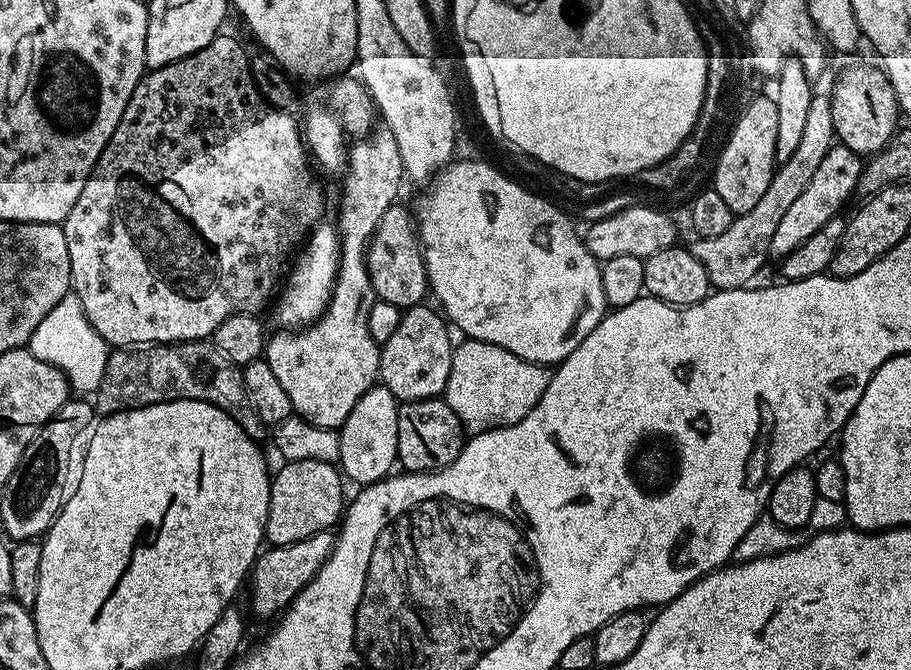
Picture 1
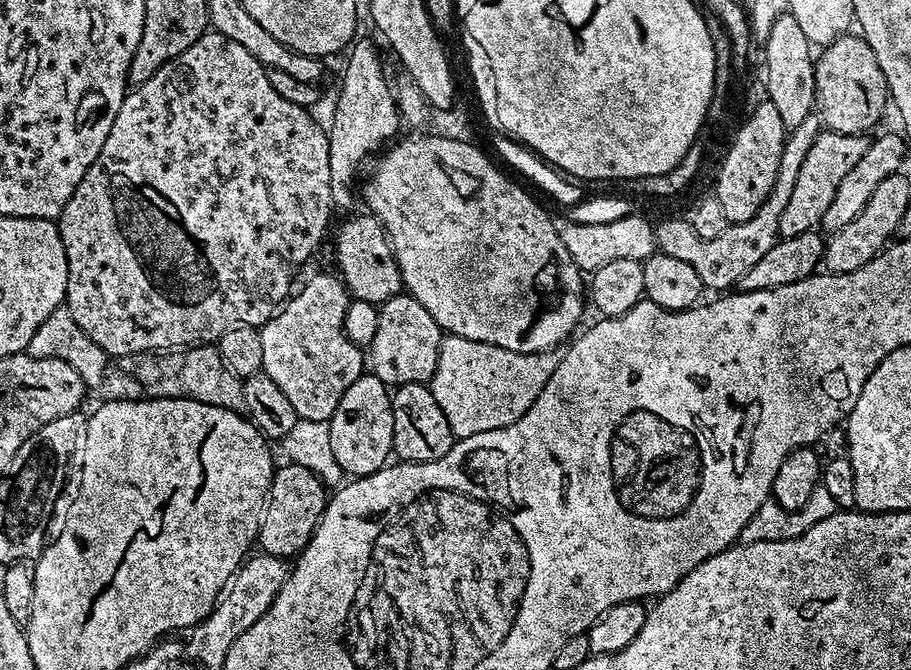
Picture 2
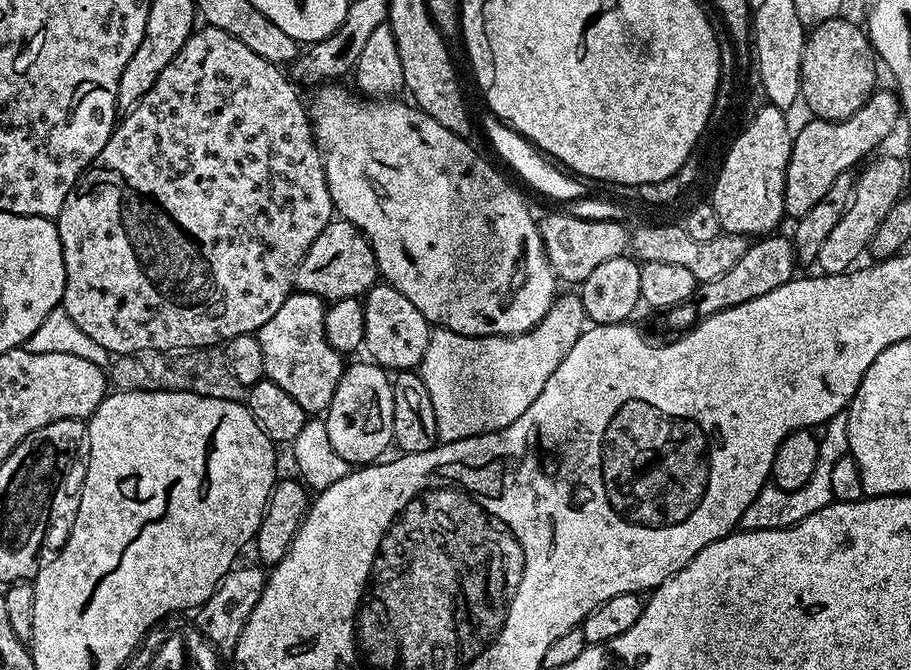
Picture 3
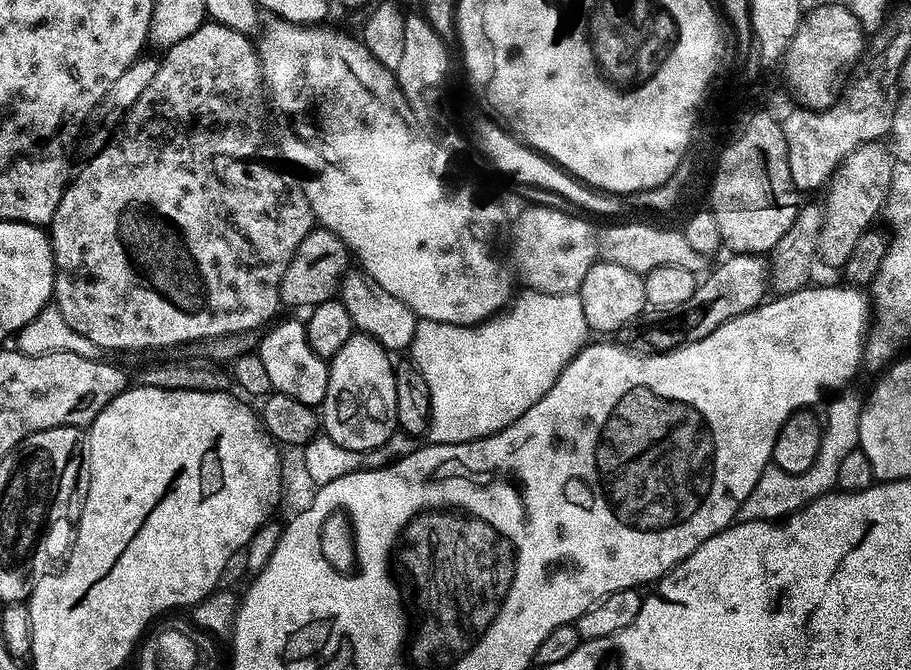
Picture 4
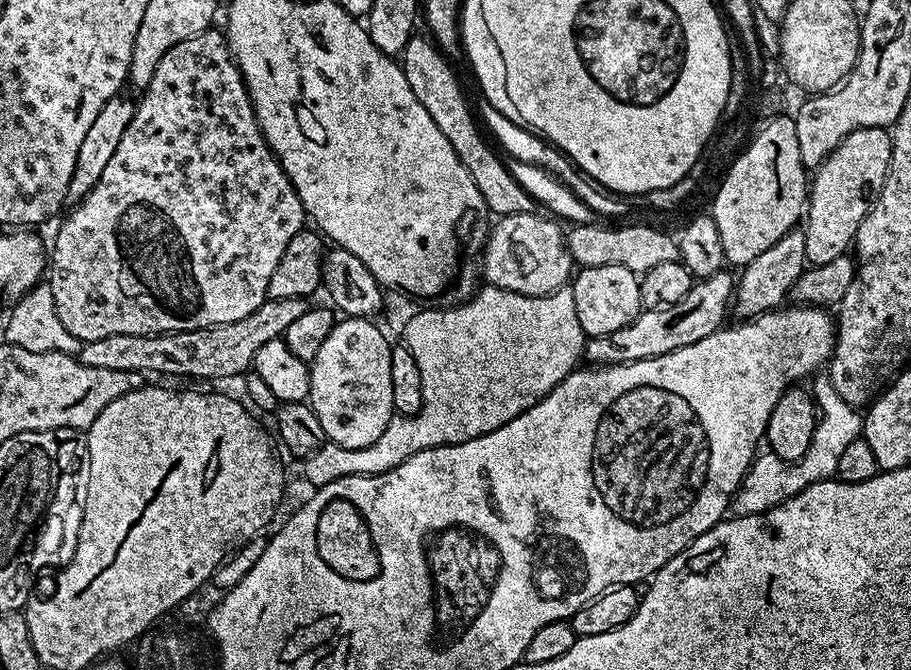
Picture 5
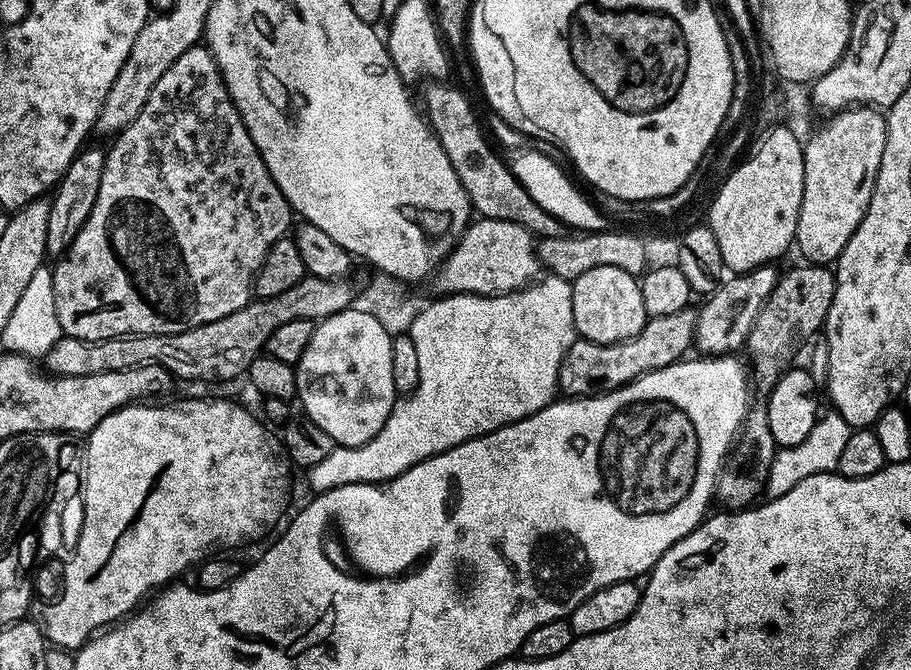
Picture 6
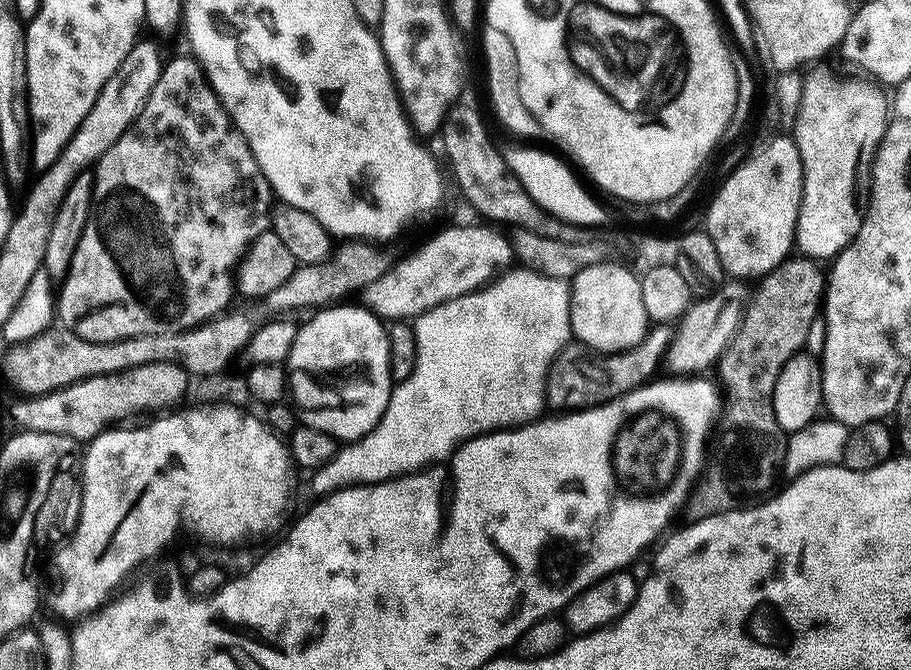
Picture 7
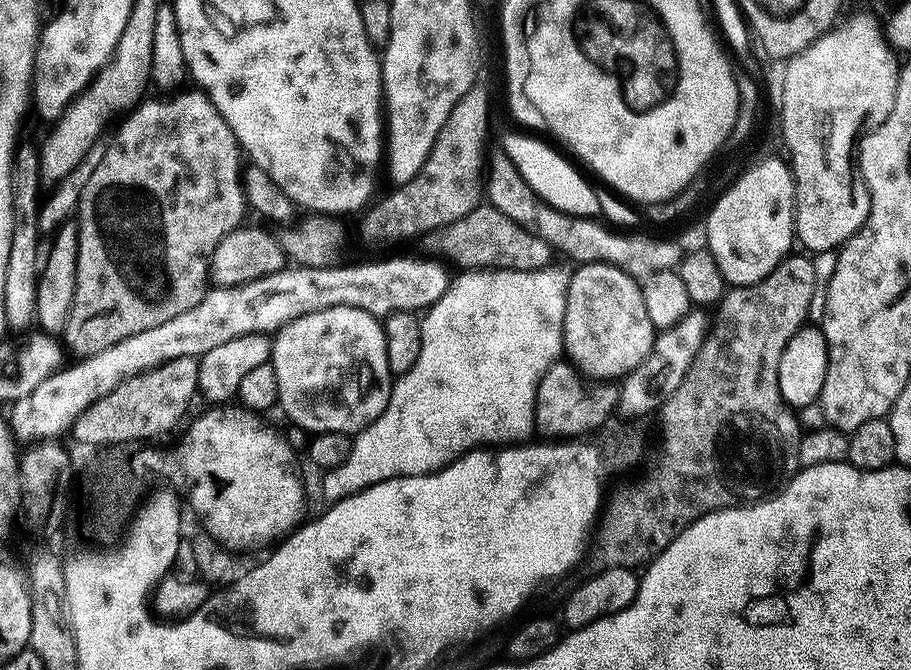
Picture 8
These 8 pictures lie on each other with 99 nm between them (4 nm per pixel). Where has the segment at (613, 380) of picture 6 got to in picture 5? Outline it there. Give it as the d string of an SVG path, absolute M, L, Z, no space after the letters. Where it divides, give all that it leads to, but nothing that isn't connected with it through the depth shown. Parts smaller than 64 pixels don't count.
M728 270L715 272L693 283L690 294L682 302L674 302L665 308L644 308L632 323L610 334L593 336L585 343L584 356L593 365L629 364L635 360L658 358L674 350L682 350L694 342L702 342L710 334L720 331L725 323L724 315L730 312L734 300L734 276Z

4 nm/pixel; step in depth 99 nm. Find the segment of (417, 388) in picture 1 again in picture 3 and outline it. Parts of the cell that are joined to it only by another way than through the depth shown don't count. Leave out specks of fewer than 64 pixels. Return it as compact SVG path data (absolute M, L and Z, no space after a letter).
M377 282L362 297L364 305L363 351L368 351L371 363L385 370L412 370L421 362L428 349L430 325L427 318L397 288L387 282Z

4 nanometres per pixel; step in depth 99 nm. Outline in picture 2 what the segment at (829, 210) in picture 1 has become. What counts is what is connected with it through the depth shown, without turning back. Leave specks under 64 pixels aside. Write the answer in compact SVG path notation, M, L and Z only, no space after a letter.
M827 130L821 131L820 136L814 138L814 144L810 146L798 169L798 182L794 182L794 190L782 210L782 218L778 218L781 237L810 232L819 225L826 210L830 210L830 202L834 202L834 193L838 191L842 178L846 178L849 170L862 159L862 154L866 154L868 141L867 135L838 134Z

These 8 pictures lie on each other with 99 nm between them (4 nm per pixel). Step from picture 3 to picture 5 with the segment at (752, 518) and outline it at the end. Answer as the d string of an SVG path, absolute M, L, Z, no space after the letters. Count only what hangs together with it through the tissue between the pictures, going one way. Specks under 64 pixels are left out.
M817 375L810 385L812 399L818 409L818 419L814 434L810 438L810 446L806 446L806 454L802 454L802 458L797 460L783 460L775 456L771 450L761 451L749 466L743 482L736 487L730 505L735 515L760 516L774 506L794 498L799 492L806 490L806 486L814 486L814 482L833 479L846 446L861 439L861 413L853 405L847 404L838 394L838 390L834 390L831 375L820 375Z

